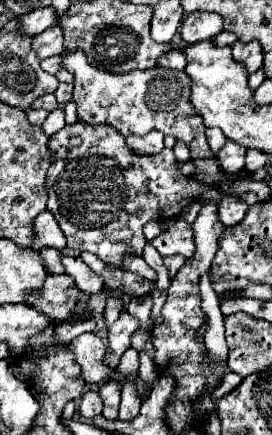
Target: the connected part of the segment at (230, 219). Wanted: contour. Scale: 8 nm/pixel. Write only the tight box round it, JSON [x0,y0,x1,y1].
[218,195,246,227]

